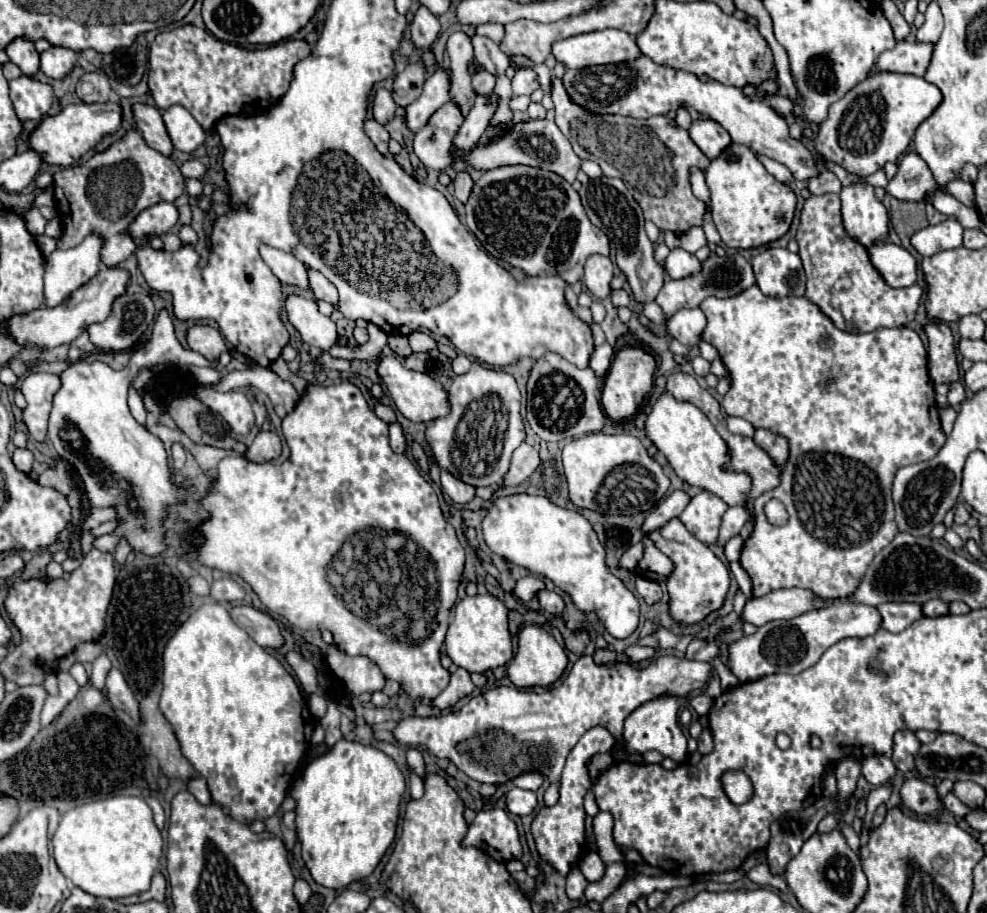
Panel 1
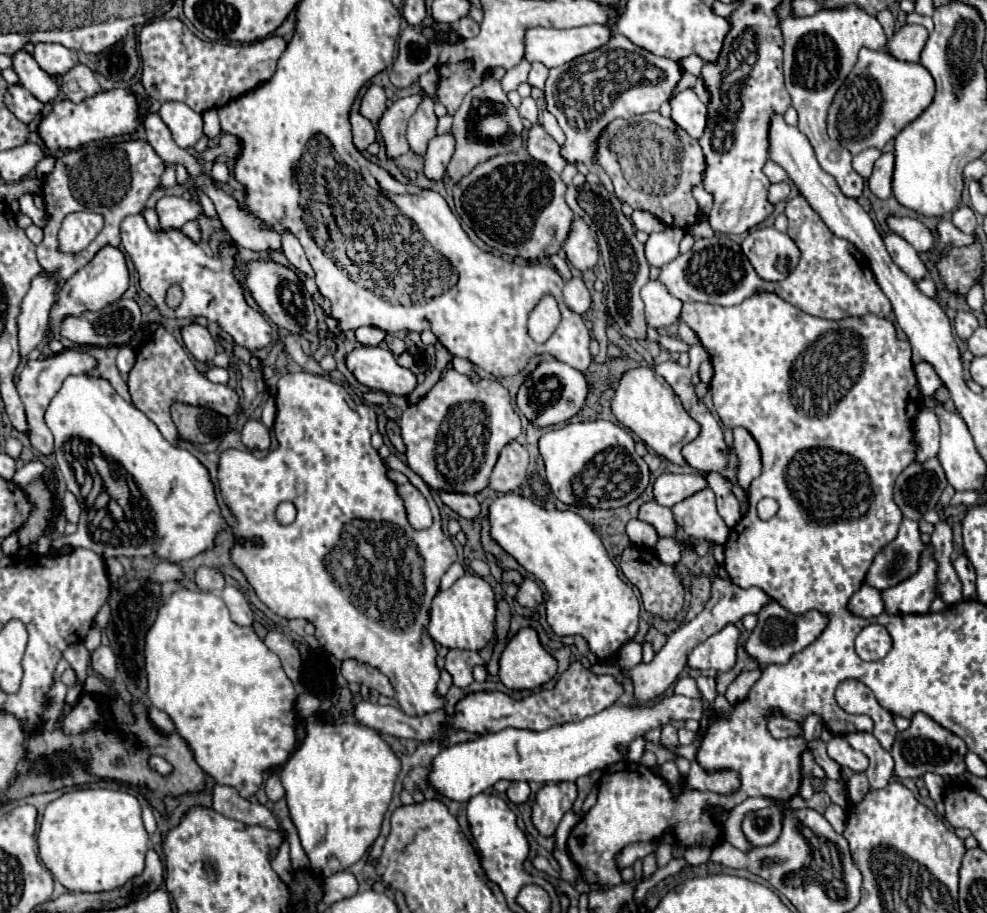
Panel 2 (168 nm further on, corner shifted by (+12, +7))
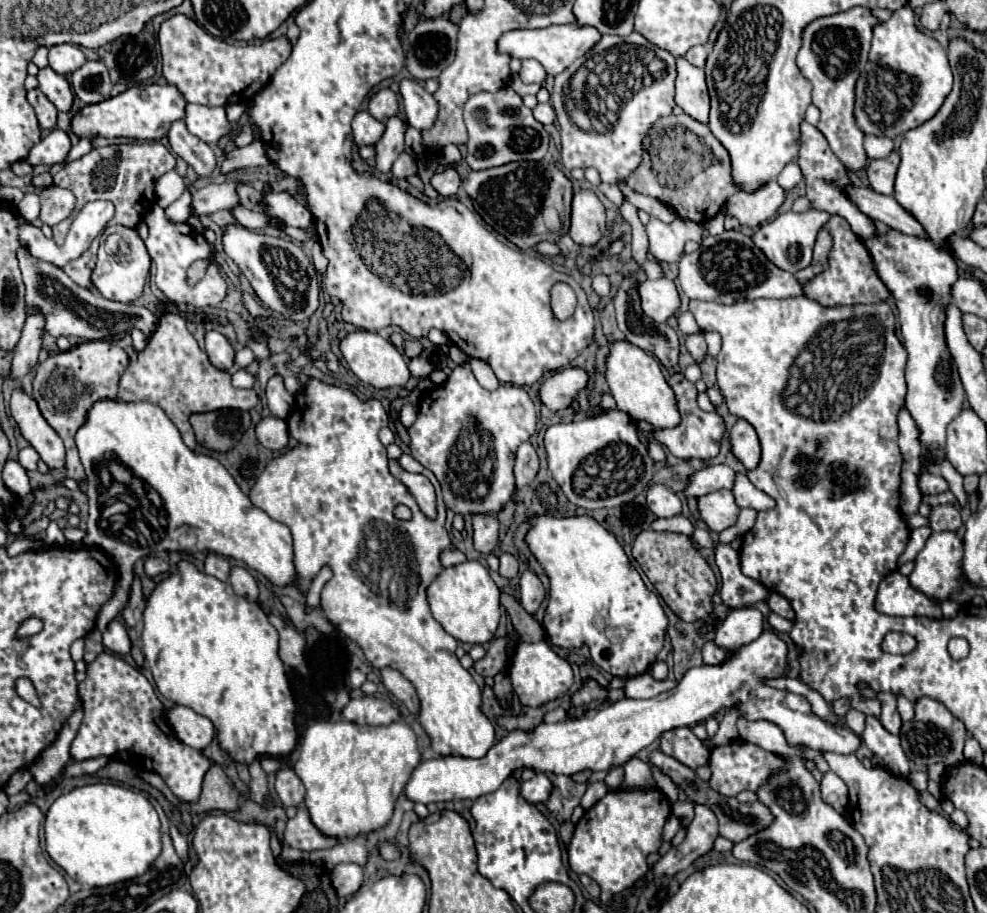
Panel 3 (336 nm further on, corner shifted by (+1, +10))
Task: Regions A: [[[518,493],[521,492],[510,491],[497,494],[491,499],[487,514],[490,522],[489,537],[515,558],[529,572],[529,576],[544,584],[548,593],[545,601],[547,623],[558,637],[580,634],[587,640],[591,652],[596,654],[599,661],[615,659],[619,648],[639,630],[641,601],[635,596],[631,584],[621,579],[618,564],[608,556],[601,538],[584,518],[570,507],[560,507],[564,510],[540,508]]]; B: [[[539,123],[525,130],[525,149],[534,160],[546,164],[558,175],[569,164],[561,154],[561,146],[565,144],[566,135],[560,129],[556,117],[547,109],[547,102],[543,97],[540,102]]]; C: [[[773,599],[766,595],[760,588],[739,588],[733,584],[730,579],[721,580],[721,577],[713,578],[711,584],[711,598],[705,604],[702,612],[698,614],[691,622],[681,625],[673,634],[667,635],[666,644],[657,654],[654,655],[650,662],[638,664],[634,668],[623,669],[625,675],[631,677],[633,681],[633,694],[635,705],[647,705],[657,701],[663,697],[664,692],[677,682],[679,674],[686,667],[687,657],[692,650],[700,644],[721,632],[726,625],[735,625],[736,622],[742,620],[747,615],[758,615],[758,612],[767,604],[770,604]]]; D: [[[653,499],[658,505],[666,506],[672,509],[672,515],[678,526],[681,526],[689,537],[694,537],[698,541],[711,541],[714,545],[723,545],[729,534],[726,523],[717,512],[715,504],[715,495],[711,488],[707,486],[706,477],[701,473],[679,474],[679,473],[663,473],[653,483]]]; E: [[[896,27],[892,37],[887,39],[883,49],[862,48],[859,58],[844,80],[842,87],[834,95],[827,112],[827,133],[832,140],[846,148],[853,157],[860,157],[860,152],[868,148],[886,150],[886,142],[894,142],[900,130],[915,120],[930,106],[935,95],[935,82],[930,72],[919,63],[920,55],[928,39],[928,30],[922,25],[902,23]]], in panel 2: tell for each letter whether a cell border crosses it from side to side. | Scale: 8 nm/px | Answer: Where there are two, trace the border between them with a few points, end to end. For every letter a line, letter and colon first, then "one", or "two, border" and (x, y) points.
A: one
B: two, border (539, 123), (548, 134), (560, 146)
C: one
D: two, border (706, 485), (692, 495), (688, 495), (678, 501), (672, 508)
E: two, border (883, 49), (897, 59), (918, 62)

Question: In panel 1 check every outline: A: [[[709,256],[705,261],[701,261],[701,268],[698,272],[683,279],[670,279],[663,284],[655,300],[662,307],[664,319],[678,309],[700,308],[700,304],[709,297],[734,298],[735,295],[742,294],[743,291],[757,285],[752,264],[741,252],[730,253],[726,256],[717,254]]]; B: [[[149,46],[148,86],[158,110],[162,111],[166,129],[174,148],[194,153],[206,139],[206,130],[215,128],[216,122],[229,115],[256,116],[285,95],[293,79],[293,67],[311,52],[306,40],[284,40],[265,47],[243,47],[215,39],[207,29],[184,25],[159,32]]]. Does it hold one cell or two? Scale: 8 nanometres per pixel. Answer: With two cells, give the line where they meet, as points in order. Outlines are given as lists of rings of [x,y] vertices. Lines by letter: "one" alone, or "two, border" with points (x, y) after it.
A: one
B: two, border (162, 111), (172, 104), (181, 104), (205, 130)

